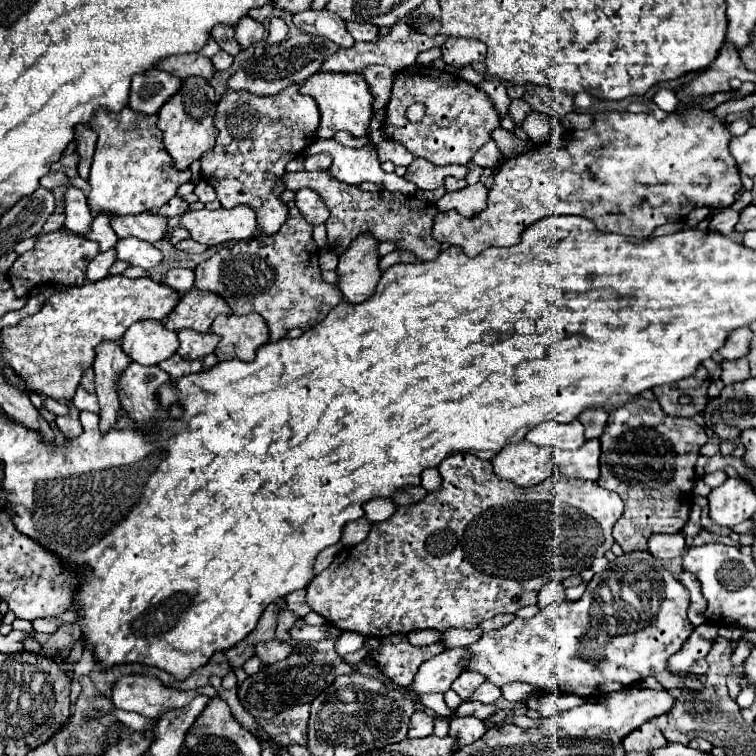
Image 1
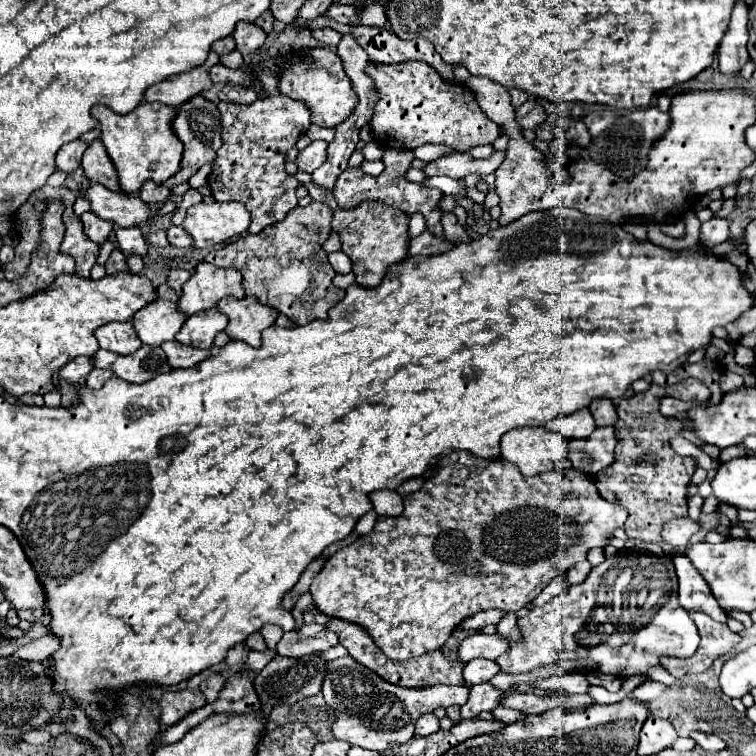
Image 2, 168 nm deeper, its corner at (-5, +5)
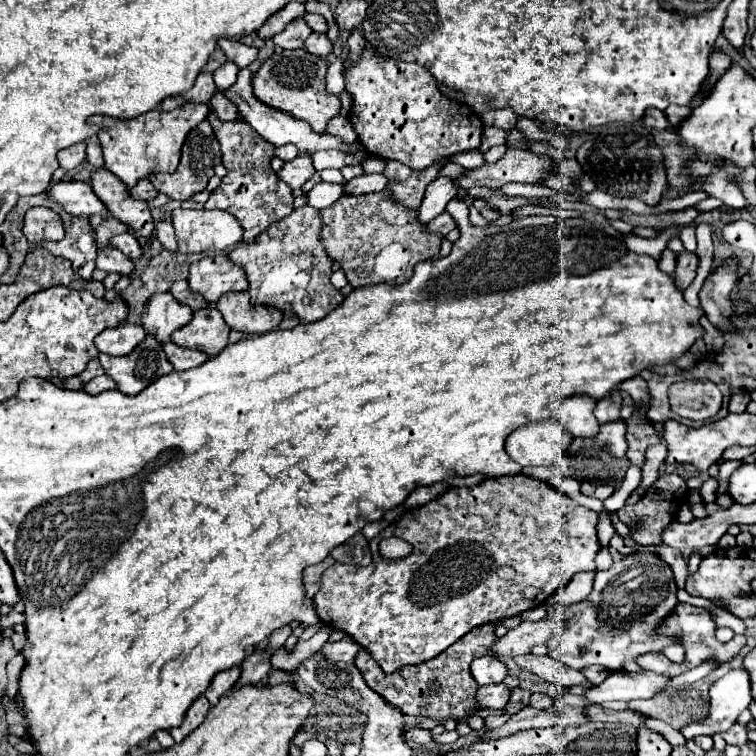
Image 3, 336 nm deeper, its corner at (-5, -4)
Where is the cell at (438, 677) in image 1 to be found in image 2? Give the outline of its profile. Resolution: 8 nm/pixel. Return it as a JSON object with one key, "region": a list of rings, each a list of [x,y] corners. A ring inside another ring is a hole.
{"region":[[[477,632],[475,636],[469,636],[461,642],[459,646],[459,658],[461,662],[469,662],[473,658],[487,658],[487,660],[497,660],[503,652],[509,650],[509,642],[501,638],[499,634],[487,636],[483,632]]]}

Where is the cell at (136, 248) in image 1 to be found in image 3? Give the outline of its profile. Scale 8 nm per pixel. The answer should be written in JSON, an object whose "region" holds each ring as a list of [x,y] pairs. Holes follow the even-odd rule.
{"region":[[[123,233],[123,235],[115,235],[111,239],[111,243],[115,247],[119,247],[131,261],[137,261],[143,255],[143,247],[139,245],[139,241],[131,235],[131,233]]]}

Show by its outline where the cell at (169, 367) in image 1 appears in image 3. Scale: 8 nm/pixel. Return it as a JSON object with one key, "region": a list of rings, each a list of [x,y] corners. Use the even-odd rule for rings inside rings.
{"region":[[[165,343],[163,345],[165,349],[165,355],[169,359],[169,363],[177,369],[177,371],[187,371],[187,369],[193,369],[193,367],[199,367],[201,363],[207,361],[207,355],[201,353],[201,351],[193,351],[193,349],[181,349],[177,347],[175,343]]]}

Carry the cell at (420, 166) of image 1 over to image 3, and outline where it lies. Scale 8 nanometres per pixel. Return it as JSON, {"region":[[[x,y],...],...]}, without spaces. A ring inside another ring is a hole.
{"region":[[[509,147],[507,153],[497,163],[483,163],[477,169],[469,169],[461,177],[453,179],[453,183],[465,189],[471,189],[473,185],[499,189],[503,183],[509,183],[509,181],[539,183],[545,177],[545,173],[553,169],[555,165],[551,163],[549,157],[535,155],[529,149]]]}

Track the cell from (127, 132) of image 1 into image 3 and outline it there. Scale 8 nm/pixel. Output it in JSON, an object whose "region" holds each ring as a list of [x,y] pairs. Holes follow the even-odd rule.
{"region":[[[185,103],[175,111],[159,111],[153,109],[145,115],[139,115],[137,119],[113,119],[103,115],[93,115],[89,121],[99,125],[99,143],[103,149],[105,167],[117,175],[127,187],[137,185],[139,179],[145,179],[155,173],[173,173],[181,159],[181,147],[185,143],[185,137],[189,129],[197,127],[205,117],[209,109],[201,103]]]}

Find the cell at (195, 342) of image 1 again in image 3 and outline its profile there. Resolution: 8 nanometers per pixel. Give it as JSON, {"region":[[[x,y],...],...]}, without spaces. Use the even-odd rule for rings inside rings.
{"region":[[[215,307],[197,309],[193,319],[173,333],[173,343],[185,349],[197,349],[209,357],[219,355],[229,339],[229,327],[225,325],[221,313]]]}

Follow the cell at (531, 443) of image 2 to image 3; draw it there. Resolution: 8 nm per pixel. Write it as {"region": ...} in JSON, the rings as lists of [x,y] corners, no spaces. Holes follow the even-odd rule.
{"region":[[[557,419],[545,423],[529,423],[515,429],[507,441],[507,455],[521,467],[553,467],[571,439]]]}

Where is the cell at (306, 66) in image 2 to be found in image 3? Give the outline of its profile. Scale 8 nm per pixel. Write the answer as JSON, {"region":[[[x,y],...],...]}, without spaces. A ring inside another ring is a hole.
{"region":[[[305,49],[295,51],[279,51],[271,55],[261,69],[253,75],[253,93],[263,103],[281,109],[295,119],[303,119],[311,125],[315,133],[325,133],[327,123],[339,113],[341,101],[337,95],[331,95],[325,87],[327,63],[321,57],[307,53]]]}

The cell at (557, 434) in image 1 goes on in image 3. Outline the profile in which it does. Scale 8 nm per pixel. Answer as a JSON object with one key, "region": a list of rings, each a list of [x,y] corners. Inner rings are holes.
{"region":[[[573,395],[559,403],[555,415],[565,415],[563,425],[571,437],[595,437],[599,433],[599,421],[593,415],[595,401],[585,395]]]}

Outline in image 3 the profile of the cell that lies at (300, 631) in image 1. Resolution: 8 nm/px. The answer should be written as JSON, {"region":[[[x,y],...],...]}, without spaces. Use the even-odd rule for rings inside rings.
{"region":[[[481,625],[481,627],[469,631],[465,637],[461,637],[461,641],[453,643],[449,649],[445,649],[441,655],[437,655],[429,663],[407,665],[395,673],[385,673],[373,661],[373,657],[365,649],[361,649],[355,657],[355,665],[363,673],[367,685],[371,689],[375,689],[381,697],[385,697],[391,705],[399,707],[403,713],[425,715],[425,717],[431,717],[437,721],[461,719],[477,709],[477,703],[475,703],[477,683],[473,683],[469,665],[475,657],[485,655],[485,649],[489,649],[489,645],[493,641],[495,641],[495,627]]]}

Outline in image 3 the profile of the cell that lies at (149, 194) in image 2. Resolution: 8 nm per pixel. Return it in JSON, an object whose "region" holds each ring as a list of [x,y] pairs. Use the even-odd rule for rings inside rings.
{"region":[[[149,179],[139,181],[133,189],[129,189],[129,193],[131,193],[131,197],[133,197],[133,199],[143,199],[143,201],[155,199],[155,197],[159,195],[159,193],[155,191],[155,187],[151,185],[151,181],[149,181]]]}

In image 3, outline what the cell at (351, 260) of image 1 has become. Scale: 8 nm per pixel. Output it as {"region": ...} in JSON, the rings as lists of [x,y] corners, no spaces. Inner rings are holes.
{"region":[[[379,191],[369,195],[343,195],[331,207],[323,209],[321,215],[323,215],[323,231],[321,231],[323,245],[329,257],[341,265],[353,287],[377,285],[377,283],[403,285],[405,281],[409,281],[409,277],[413,275],[413,267],[419,261],[433,259],[439,255],[441,237],[427,233],[425,225],[417,221],[417,211],[405,209],[403,205],[391,201],[389,191]]]}

